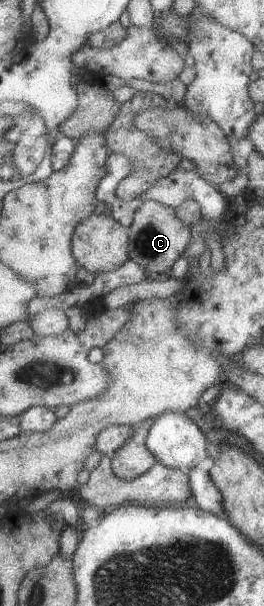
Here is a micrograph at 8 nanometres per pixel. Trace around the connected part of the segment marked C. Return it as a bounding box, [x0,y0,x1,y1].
[128,199,192,278]

